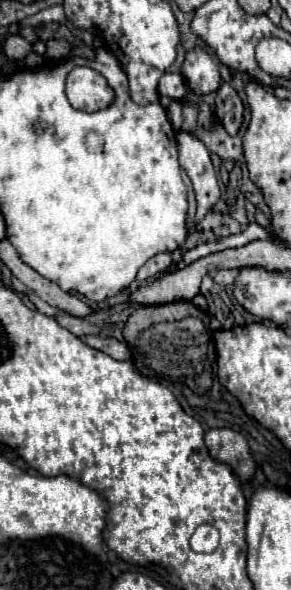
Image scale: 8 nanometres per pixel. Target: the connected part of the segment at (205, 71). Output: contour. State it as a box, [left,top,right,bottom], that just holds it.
[181,48,221,94]

